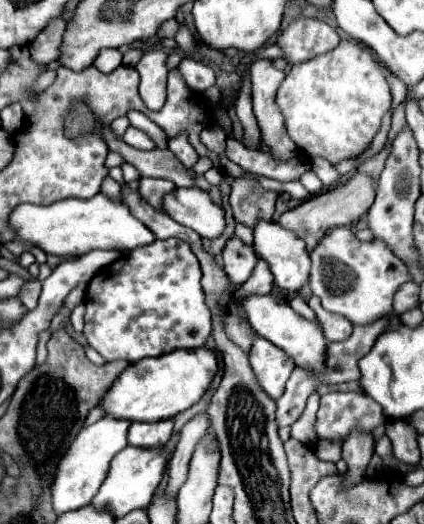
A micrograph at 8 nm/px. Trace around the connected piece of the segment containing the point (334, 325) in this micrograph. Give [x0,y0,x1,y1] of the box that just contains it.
[309,296,353,342]

